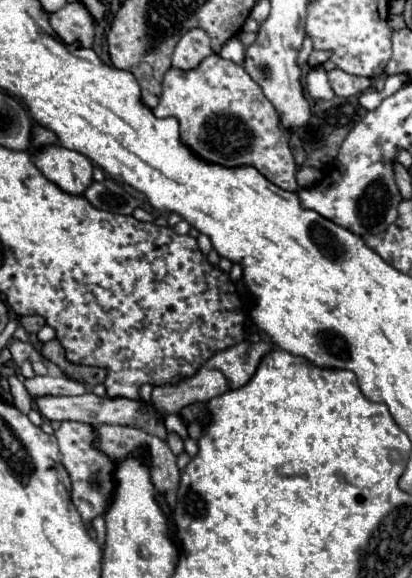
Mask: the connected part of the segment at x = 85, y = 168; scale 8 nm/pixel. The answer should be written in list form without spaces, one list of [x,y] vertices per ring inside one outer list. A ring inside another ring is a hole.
[[[43,145],[35,149],[33,161],[49,181],[67,193],[81,195],[93,181],[91,161],[85,155],[61,145]]]

